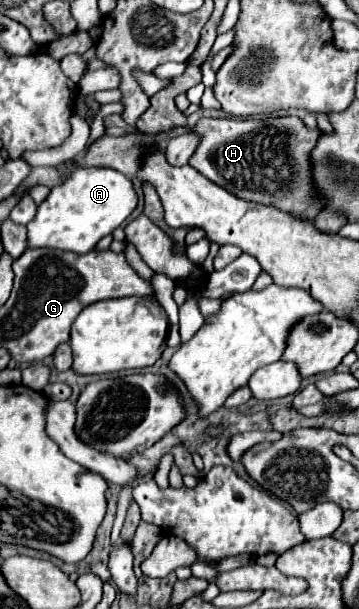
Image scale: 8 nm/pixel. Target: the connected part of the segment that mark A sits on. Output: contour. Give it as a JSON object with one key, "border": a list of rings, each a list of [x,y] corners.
{"border":[[[81,167],[65,183],[53,187],[47,199],[37,207],[33,221],[27,225],[27,247],[61,249],[89,253],[99,239],[113,233],[135,209],[137,195],[131,181],[109,167]]]}

